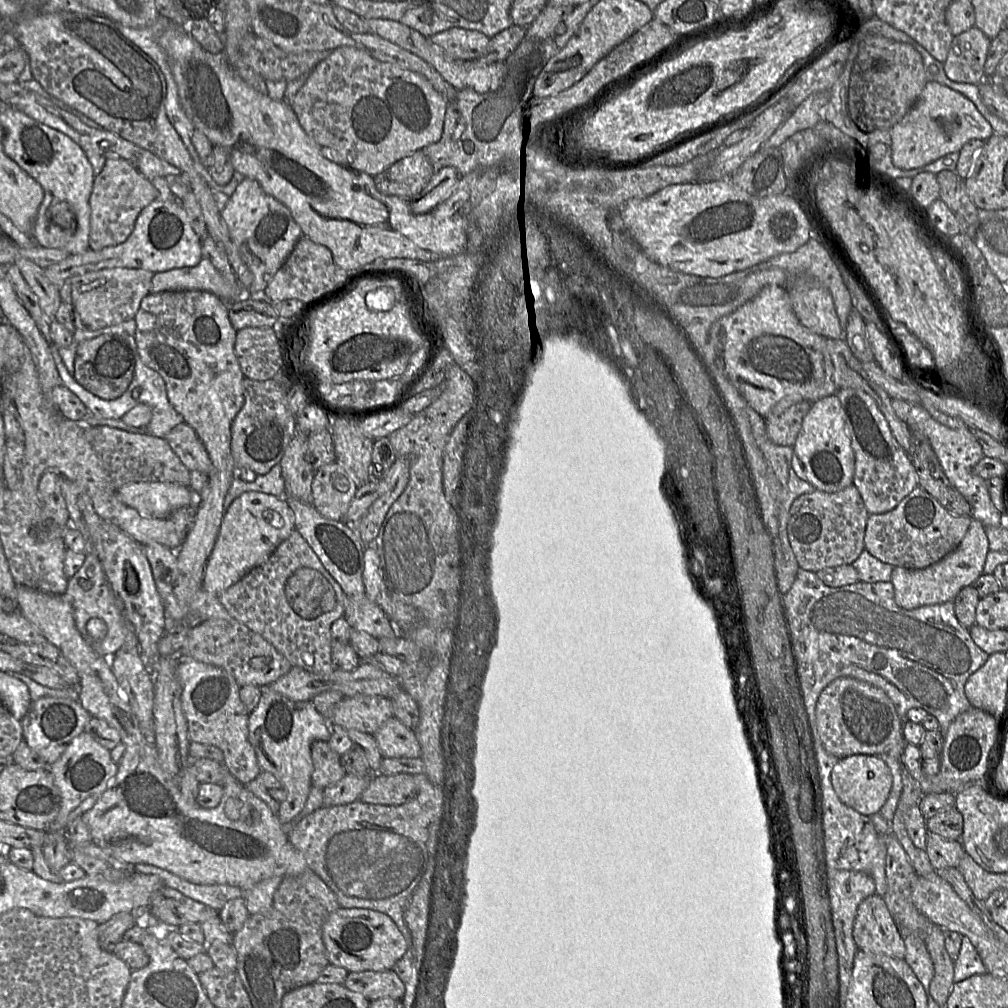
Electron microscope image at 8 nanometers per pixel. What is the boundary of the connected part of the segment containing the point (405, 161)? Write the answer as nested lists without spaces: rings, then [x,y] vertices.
[[[417,150],[375,175],[374,183],[383,194],[409,200],[424,189],[434,172],[427,156],[422,150]]]

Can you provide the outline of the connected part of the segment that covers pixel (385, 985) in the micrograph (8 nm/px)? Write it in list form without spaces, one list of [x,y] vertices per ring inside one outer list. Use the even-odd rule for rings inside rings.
[[[391,969],[385,971],[349,972],[344,986],[367,999],[393,998],[401,1000],[405,987],[399,976]]]

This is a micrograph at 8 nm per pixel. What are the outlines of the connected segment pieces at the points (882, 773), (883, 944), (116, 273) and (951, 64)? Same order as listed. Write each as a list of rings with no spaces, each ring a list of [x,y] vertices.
[[[855,754],[841,758],[831,772],[832,786],[845,805],[865,816],[877,814],[892,787],[892,775],[885,761],[875,755]]]
[[[873,894],[858,906],[853,938],[860,950],[904,959],[905,944],[882,897]]]
[[[113,268],[89,272],[70,280],[76,330],[96,331],[134,321],[141,301],[150,294],[153,275],[142,269]]]
[[[976,26],[953,37],[944,64],[947,77],[958,83],[978,85],[985,80],[985,63],[991,40]]]

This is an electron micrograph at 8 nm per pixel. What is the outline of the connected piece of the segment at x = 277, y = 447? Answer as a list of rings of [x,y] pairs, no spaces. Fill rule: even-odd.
[[[244,378],[242,392],[244,397],[243,407],[231,424],[231,454],[235,465],[250,469],[257,475],[264,475],[273,466],[279,464],[291,439],[298,431],[295,415],[289,408],[287,391],[273,378],[265,381],[254,381]]]

